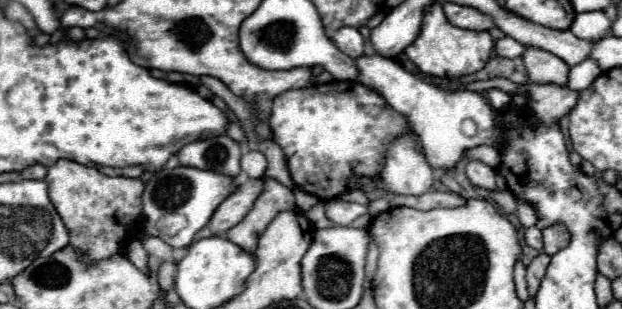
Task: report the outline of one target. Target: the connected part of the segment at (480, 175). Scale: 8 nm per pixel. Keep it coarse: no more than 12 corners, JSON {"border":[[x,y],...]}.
{"border":[[468,160],[466,176],[474,186],[494,190],[496,170]]}

